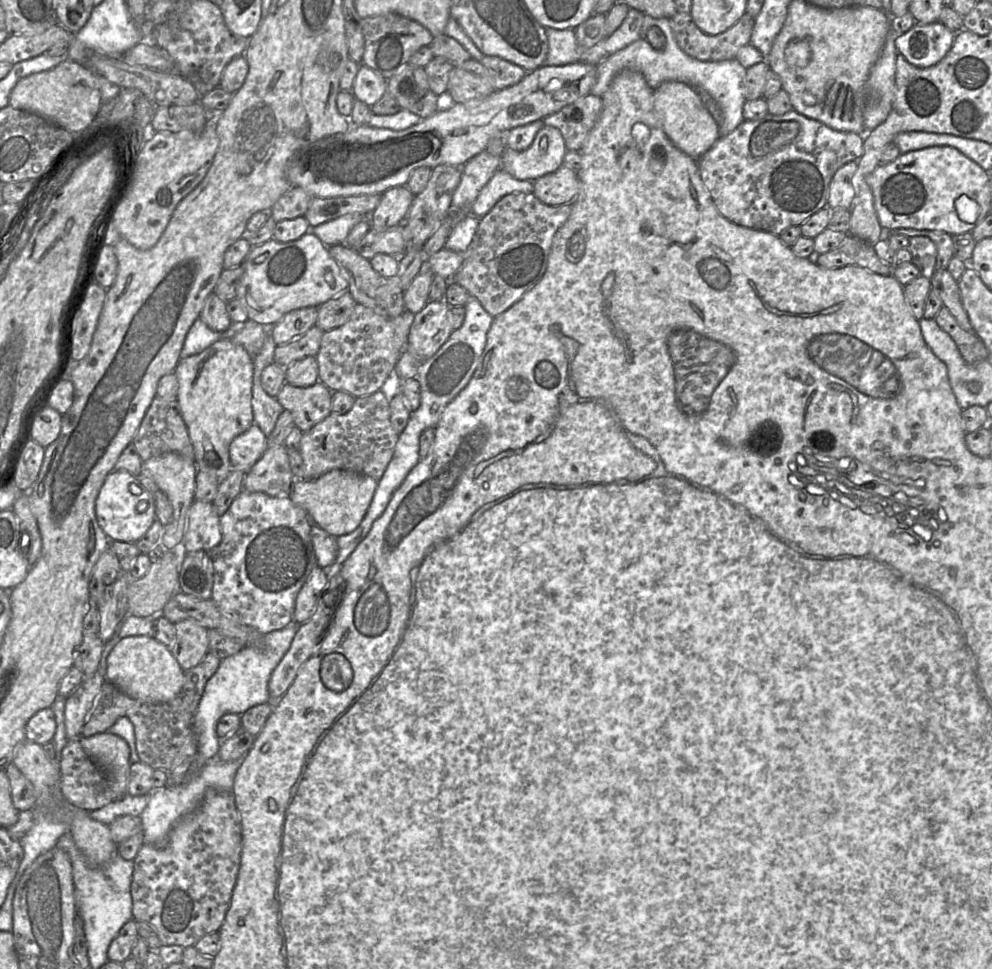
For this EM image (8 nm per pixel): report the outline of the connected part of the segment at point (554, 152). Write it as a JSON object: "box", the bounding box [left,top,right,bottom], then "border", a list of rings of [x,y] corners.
{"box":[499,125,566,181],"border":[[[544,125],[526,150],[514,151],[505,145],[499,169],[519,180],[535,181],[559,169],[566,152],[561,132]]]}

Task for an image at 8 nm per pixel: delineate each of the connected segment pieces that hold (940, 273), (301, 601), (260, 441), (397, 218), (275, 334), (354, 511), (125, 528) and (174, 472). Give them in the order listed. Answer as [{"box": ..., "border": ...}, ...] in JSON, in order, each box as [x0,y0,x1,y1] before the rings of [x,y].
[{"box":[930,269,975,333],"border":[[[947,269],[936,270],[930,279],[932,289],[937,292],[946,307],[954,316],[959,326],[967,332],[975,333],[963,307],[958,281]]]},{"box":[293,567,328,624],"border":[[[315,567],[300,589],[293,612],[293,621],[303,624],[316,610],[319,599],[328,584],[328,575],[321,567]]]},{"box":[229,423,267,472],"border":[[[253,423],[229,446],[232,469],[248,472],[267,450],[267,436]]]},{"box":[369,186,414,231],"border":[[[398,186],[384,192],[378,206],[369,216],[371,228],[375,231],[385,231],[402,223],[414,197],[407,186]]]},{"box":[271,306,318,345],"border":[[[316,306],[292,310],[273,325],[271,336],[276,345],[285,344],[307,332],[316,324],[317,317],[318,307]]]},{"box":[290,470,378,537],"border":[[[331,470],[317,479],[297,479],[290,494],[292,502],[306,511],[308,516],[328,534],[339,537],[352,533],[365,517],[378,482],[370,476],[348,470]]]},{"box":[96,470,156,543],"border":[[[113,470],[106,477],[96,499],[97,521],[110,541],[136,543],[156,521],[154,497],[140,482],[126,470]]]},{"box":[142,452,198,550],"border":[[[175,452],[165,453],[143,462],[142,472],[154,480],[159,489],[166,494],[173,507],[172,521],[165,526],[166,550],[180,550],[182,547],[187,527],[188,512],[195,501],[197,471],[198,468],[194,459],[184,457]]]}]

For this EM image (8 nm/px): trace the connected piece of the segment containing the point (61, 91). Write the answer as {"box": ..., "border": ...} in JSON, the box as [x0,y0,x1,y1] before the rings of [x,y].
{"box":[9,59,103,135],"border":[[[71,59],[48,71],[21,78],[9,96],[9,105],[15,109],[36,114],[46,121],[78,135],[97,117],[103,104],[96,75],[86,66]]]}

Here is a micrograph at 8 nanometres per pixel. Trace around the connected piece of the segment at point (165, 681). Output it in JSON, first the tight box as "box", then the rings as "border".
{"box":[106,636,185,703],"border":[[[152,636],[122,638],[107,657],[106,679],[129,697],[147,703],[168,702],[180,694],[185,671],[171,650]]]}

